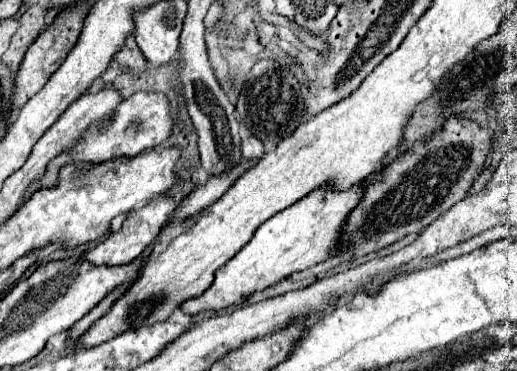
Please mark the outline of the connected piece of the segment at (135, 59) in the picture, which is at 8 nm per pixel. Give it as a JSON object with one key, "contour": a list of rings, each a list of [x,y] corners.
{"contour":[[[127,36],[125,38],[125,46],[115,54],[115,60],[121,64],[121,66],[129,66],[129,68],[139,68],[143,70],[147,60],[143,56],[143,52],[139,52],[137,44],[135,44],[135,38],[133,36]]]}

